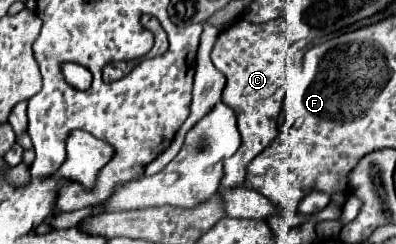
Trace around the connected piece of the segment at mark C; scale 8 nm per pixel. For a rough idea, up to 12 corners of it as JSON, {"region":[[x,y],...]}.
{"region":[[285,22],[221,30],[211,62],[225,74],[241,148],[223,188],[279,134]]}

